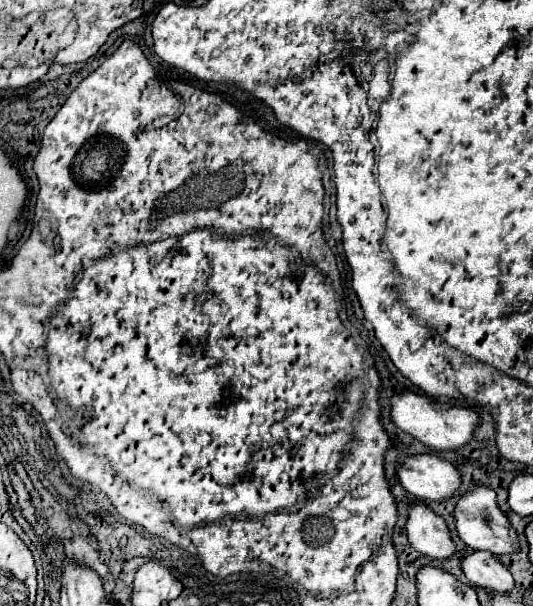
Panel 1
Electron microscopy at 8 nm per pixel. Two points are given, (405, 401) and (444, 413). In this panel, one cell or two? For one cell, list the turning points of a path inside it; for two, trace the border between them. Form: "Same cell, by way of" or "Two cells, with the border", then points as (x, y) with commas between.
Same cell, by way of (439, 415)

